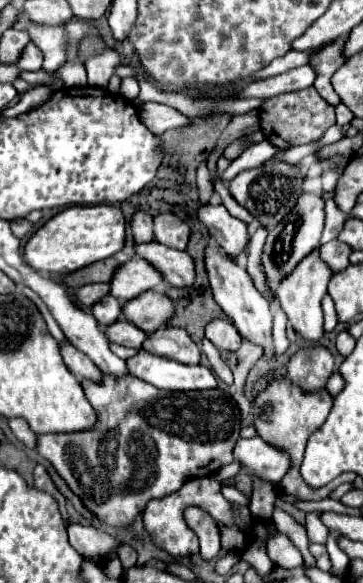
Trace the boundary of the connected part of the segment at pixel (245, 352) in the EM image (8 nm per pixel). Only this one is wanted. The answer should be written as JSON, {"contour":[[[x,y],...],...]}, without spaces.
{"contour":[[[243,339],[243,345],[237,351],[221,351],[223,357],[227,357],[227,365],[233,371],[234,383],[229,389],[229,394],[237,403],[242,416],[242,425],[250,425],[248,414],[251,409],[251,401],[244,394],[245,377],[249,369],[255,365],[255,361],[263,355],[263,349],[247,339]]]}

